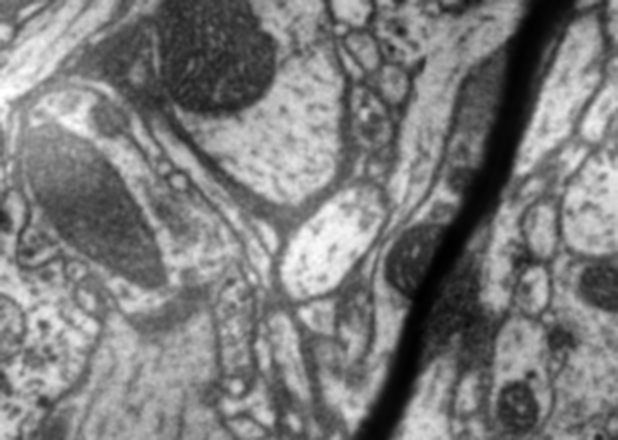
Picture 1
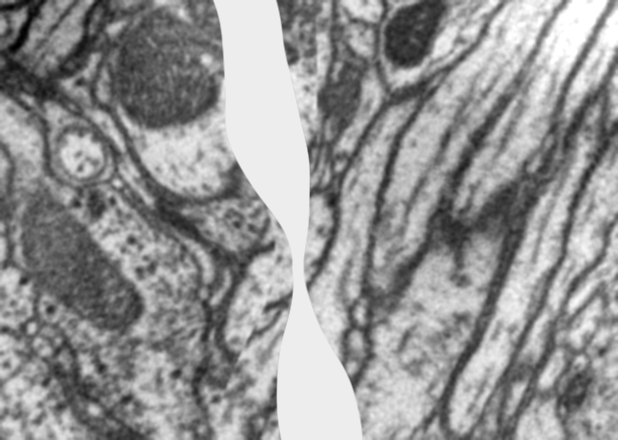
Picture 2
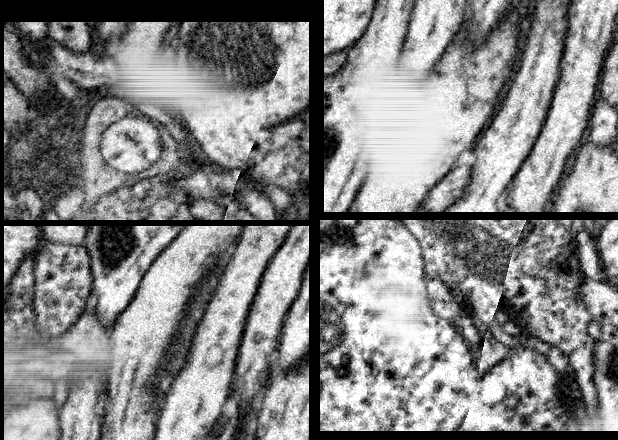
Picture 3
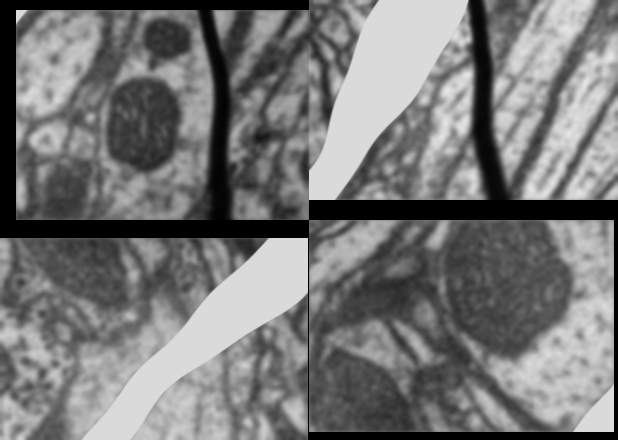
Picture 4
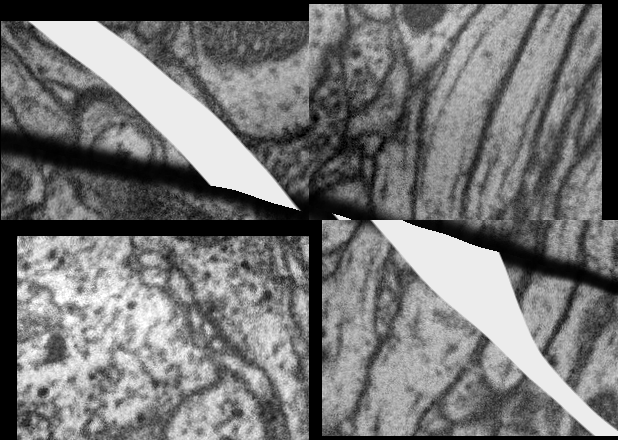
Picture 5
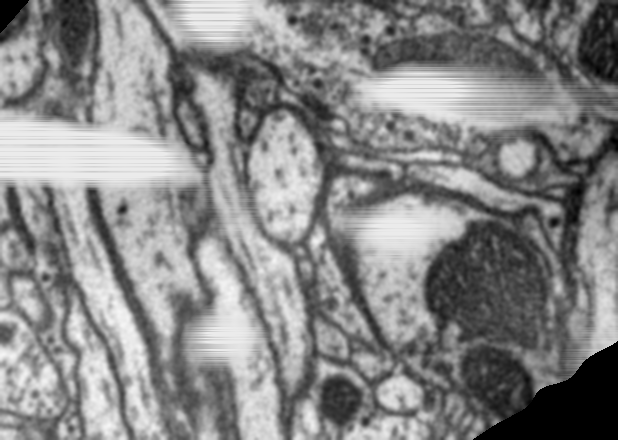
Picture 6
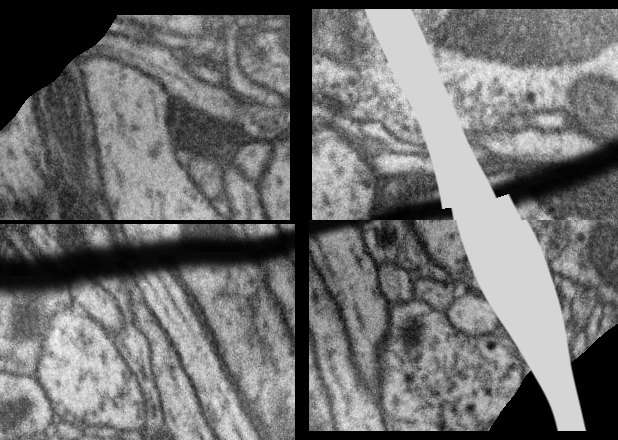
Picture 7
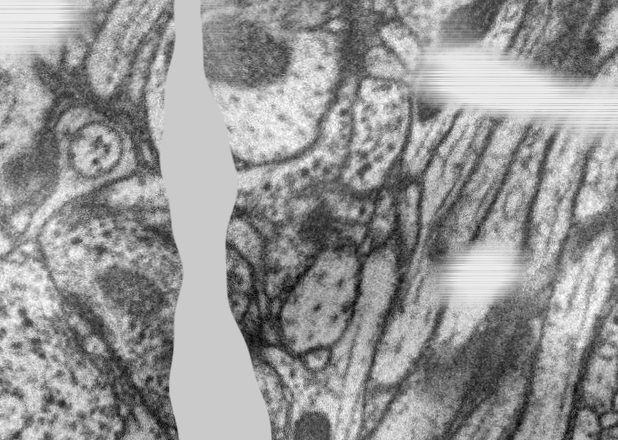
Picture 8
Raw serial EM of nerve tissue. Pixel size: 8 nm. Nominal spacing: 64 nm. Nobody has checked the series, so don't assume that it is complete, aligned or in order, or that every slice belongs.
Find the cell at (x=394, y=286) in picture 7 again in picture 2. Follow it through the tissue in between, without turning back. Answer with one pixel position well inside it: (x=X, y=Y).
(x=370, y=95)

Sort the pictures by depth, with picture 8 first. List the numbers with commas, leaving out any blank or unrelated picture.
8, 3, 5, 2, 6, 7, 1, 4

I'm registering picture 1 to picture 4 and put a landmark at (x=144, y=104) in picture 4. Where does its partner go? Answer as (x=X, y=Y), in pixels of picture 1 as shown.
(x=429, y=241)

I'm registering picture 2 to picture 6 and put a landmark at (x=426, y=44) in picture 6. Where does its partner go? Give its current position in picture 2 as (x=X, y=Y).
(x=72, y=301)

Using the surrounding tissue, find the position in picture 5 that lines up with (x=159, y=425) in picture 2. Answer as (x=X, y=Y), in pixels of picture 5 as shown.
(x=270, y=351)

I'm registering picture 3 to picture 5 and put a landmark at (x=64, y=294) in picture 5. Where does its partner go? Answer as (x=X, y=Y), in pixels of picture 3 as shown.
(x=355, y=312)

